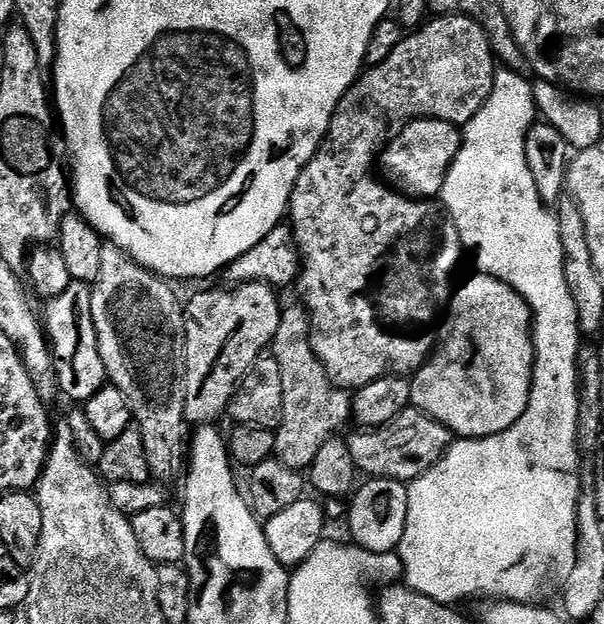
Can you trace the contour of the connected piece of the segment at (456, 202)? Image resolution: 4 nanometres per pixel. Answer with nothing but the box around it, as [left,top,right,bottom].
[399,68,583,606]

